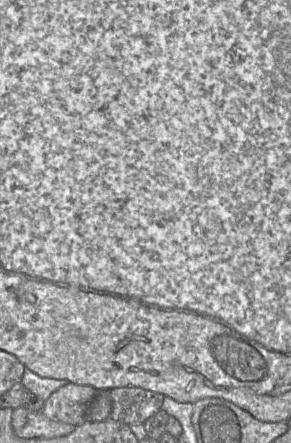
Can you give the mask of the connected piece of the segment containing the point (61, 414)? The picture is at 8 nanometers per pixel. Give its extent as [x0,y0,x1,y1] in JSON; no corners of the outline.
[42,383,96,426]

